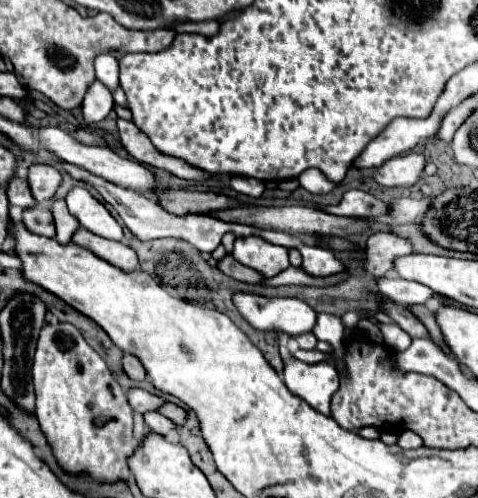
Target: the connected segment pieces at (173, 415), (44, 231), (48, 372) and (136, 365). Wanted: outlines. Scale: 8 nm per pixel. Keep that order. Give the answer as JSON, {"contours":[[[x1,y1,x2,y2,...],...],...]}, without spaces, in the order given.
{"contours":[[[167,403,165,407,161,407,161,411,159,411,161,415,167,415,173,423,177,423,177,425,181,425,181,423,185,423,185,419,189,417,187,415,187,411,183,409,183,407,179,407,179,405,173,405,173,403]],[[37,203,31,209,23,211,23,223,25,227,35,233,35,235,43,235,43,237,55,237,55,227,53,227,53,215,51,209,45,203]],[[47,323,37,339,35,359,33,359,33,383,35,383,35,415,39,419,41,431,49,439,57,461,69,473,89,473,99,481,117,481,125,479,127,457,135,451,133,439,133,411,127,403,127,395,121,385,115,381,105,361,89,347,81,331,71,323]],[[125,355,123,357,123,369,135,381,145,381,145,377,147,377,147,371,145,371,143,363,133,355]]]}

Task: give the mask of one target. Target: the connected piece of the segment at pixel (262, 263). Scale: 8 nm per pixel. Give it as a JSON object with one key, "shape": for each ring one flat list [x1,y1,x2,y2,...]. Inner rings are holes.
{"shape":[[257,235,237,237,231,255,241,265,257,269,265,277,275,277,277,273,281,273,283,269,287,269,291,265,289,255,287,255,287,247,273,245]]}

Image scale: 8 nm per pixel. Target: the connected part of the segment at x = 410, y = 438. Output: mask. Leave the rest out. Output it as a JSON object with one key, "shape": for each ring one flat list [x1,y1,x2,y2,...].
{"shape":[[411,430,400,433,397,443,403,449,416,449,423,445,422,439]]}

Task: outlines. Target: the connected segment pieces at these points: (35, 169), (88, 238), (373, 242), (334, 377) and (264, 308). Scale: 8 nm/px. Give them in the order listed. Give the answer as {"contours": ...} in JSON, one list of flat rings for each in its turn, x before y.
{"contours":[[[31,165,27,179,33,197,37,201,49,201,61,183,61,173,53,165]],[[83,227,77,231,77,235,73,235,73,243,93,251,95,255,99,255,101,259,105,259,107,263,119,267,121,271,135,271,139,267,139,259,137,259,137,253,119,243,119,241,109,241,109,239,103,239,99,235,93,235,91,231,85,231]],[[373,233,367,243,365,251,369,251,369,259,365,259,365,269,373,277,387,275,393,267,393,259,397,255,407,255,413,251,411,243,395,233]],[[283,357,283,377,287,389,307,401,315,411,330,415,330,401,339,389,339,371,333,363,303,363,295,357]],[[237,291,233,293,233,305,237,307,239,315,257,331,287,333,289,337,297,337,297,335,313,331,317,323,317,311,313,311,305,301,295,299,295,297,263,297,257,293]]]}

